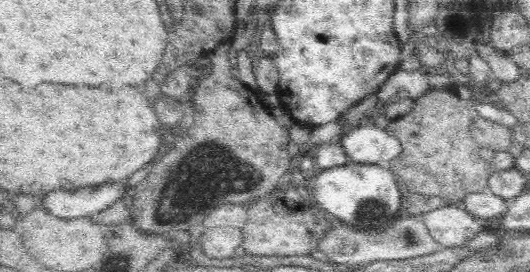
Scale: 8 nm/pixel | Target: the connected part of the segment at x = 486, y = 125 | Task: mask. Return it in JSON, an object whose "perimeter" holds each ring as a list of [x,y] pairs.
{"perimeter":[[[481,116],[472,118],[469,130],[478,144],[493,150],[507,151],[514,139],[512,128]]]}

